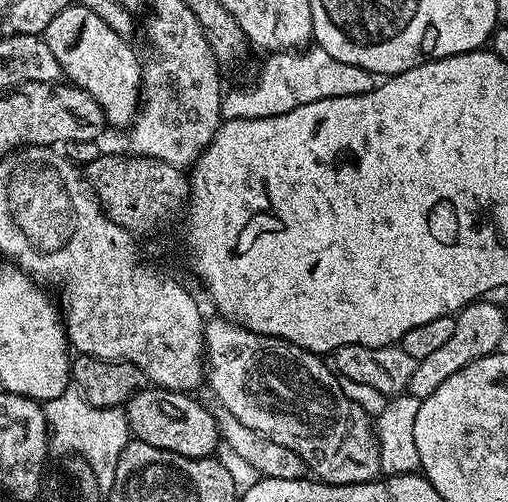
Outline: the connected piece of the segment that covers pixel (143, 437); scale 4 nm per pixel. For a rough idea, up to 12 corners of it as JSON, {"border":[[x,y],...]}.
{"border":[[142,388],[124,412],[138,442],[188,458],[218,422],[188,393]]}

